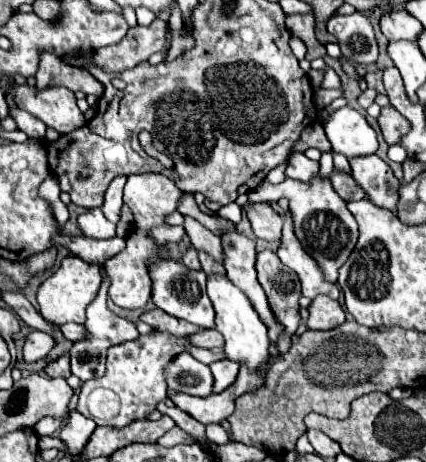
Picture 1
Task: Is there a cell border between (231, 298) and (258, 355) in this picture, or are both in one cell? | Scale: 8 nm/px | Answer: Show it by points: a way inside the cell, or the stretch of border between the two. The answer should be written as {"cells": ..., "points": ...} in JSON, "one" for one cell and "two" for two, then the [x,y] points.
{"cells":"one","points":[[247,327]]}

